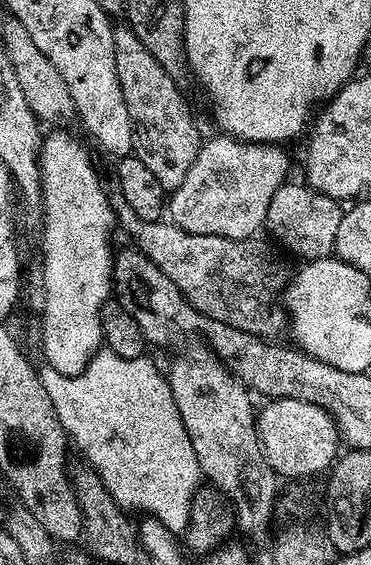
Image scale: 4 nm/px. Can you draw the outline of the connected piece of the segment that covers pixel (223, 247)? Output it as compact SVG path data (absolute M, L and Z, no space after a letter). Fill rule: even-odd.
M118 187L112 188L109 193L111 210L115 212L115 220L118 228L124 229L132 237L134 248L144 253L149 260L157 266L179 289L180 295L189 302L199 313L204 313L209 319L225 323L229 327L237 327L241 331L253 334L254 337L264 339L279 339L289 325L289 318L281 304L281 298L286 290L289 280L289 272L283 266L283 261L267 249L258 236L245 239L229 239L213 235L197 235L186 233L178 225L167 219L158 221L146 221L134 214L133 207L125 203L125 195L121 195Z

